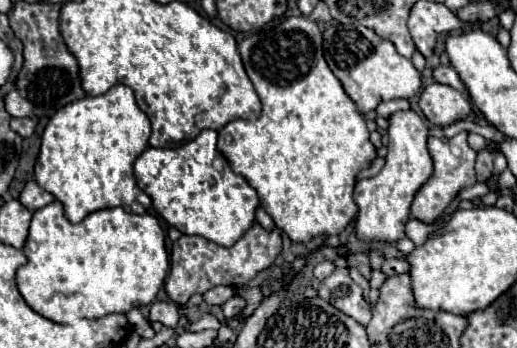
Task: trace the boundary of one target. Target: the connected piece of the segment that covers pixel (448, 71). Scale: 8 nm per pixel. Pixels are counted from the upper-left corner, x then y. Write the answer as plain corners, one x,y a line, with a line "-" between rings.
441,65
441,67
437,67
437,69
435,69
433,77
435,77
435,81
437,81
437,83
451,85
451,87
455,87
455,89
459,89
461,93
465,93
465,95
467,95
467,87
465,87
465,83
461,81
459,73
457,73
453,67
443,67
443,65

